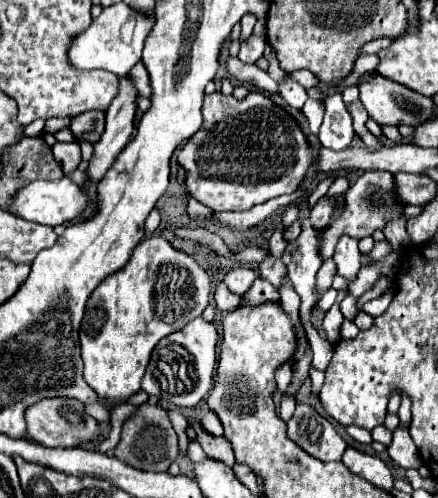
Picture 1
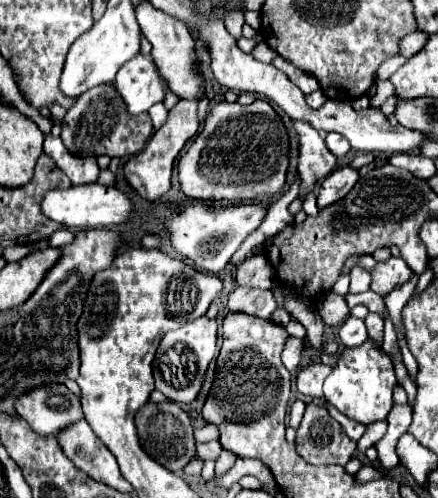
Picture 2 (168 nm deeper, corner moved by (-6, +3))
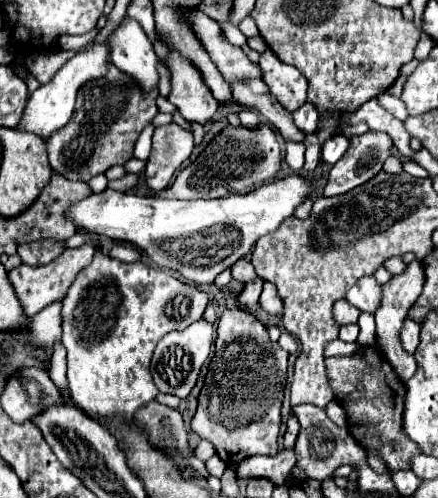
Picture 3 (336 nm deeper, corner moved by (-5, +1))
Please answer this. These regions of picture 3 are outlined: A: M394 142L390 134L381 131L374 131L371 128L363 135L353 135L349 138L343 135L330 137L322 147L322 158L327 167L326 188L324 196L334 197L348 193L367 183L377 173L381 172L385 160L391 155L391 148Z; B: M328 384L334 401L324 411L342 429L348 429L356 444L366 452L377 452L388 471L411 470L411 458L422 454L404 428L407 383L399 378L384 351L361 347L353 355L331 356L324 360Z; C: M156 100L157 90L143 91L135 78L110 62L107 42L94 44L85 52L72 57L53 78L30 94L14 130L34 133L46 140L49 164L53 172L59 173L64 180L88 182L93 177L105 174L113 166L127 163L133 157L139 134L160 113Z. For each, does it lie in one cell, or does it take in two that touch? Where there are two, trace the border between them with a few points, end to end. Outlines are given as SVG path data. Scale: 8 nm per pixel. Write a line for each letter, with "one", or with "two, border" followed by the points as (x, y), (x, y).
A: two, border (348, 138), (349, 144), (346, 150), (333, 165), (327, 167)
B: two, border (334, 399), (343, 409), (348, 428)
C: two, border (109, 62), (106, 64), (105, 72), (87, 80), (78, 89), (70, 118), (46, 140)

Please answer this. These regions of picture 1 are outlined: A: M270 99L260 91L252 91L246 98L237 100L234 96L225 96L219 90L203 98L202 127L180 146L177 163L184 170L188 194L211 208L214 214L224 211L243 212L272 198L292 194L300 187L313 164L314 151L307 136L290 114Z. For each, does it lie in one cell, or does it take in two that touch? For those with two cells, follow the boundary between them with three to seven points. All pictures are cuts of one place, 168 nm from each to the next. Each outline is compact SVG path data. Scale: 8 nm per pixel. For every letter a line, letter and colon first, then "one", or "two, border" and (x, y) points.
A: one

